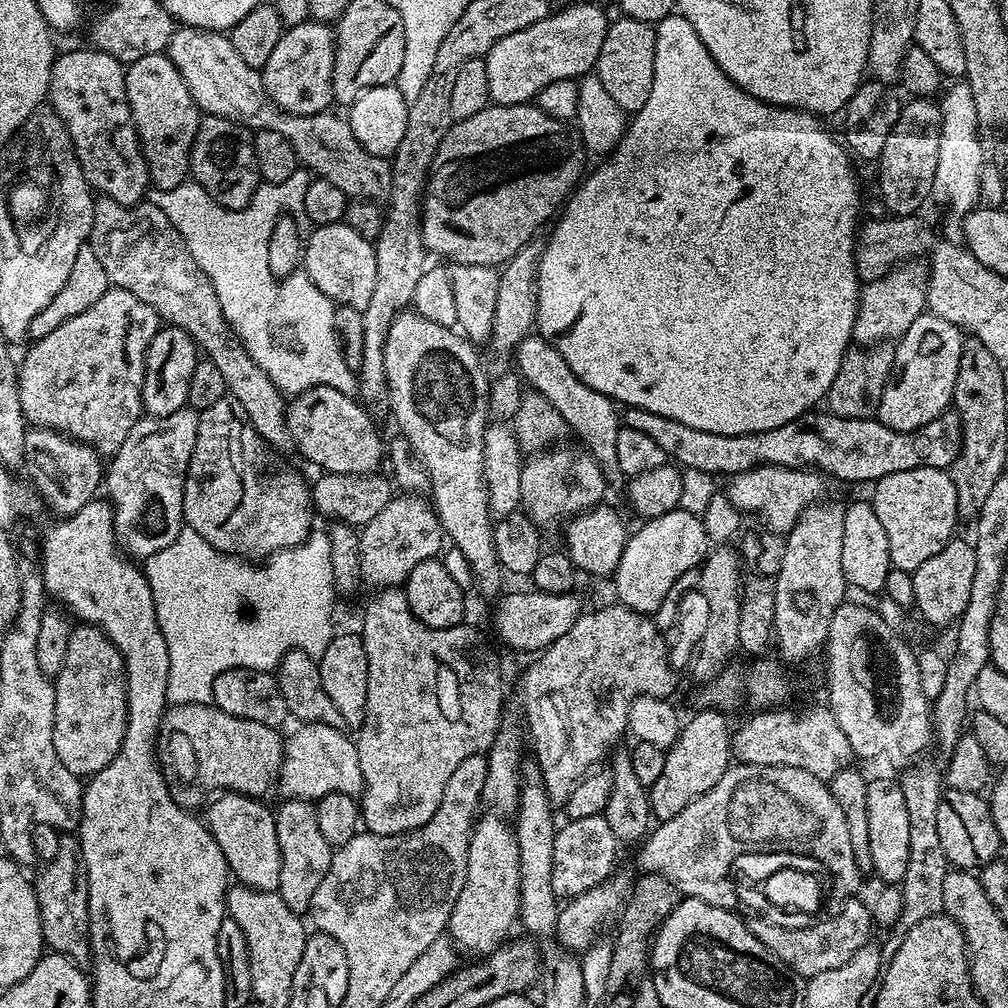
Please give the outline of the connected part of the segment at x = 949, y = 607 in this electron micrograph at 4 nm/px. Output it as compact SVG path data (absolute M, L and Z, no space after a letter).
M959 538L949 540L938 554L934 554L927 562L922 562L918 570L912 573L914 582L914 605L915 611L920 611L924 615L924 620L928 624L937 624L944 628L955 625L960 619L960 615L966 610L966 602L970 602L970 586L974 582L974 554L975 547Z

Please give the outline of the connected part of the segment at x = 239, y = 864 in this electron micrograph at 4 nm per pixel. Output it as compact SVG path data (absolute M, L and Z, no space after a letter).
M222 792L212 797L206 805L206 823L214 842L222 850L228 863L228 871L239 883L259 892L277 891L282 882L282 854L278 850L276 817L273 809L264 805L263 799L255 796L244 796L240 792Z

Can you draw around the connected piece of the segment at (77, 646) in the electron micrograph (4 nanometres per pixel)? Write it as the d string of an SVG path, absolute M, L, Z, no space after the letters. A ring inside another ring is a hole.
M90 624L73 627L66 662L54 677L54 750L70 774L91 778L118 754L128 725L128 683L124 656L110 638Z

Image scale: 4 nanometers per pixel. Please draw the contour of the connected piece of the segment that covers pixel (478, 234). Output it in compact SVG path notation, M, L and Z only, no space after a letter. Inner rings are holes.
M532 102L527 104L489 103L487 108L478 110L478 114L474 114L465 120L455 121L449 127L447 134L442 138L442 142L438 146L432 168L428 172L428 183L424 185L420 229L424 235L425 249L429 253L437 252L442 259L448 260L444 262L451 262L452 264L477 264L478 266L504 265L510 257L518 254L518 250L522 250L522 246L526 246L533 240L537 233L539 233L536 231L548 219L551 221L561 211L562 205L572 195L574 189L581 183L582 177L585 175L584 156L586 157L586 149L580 143L579 135L565 121L550 118L550 114L546 114Z

